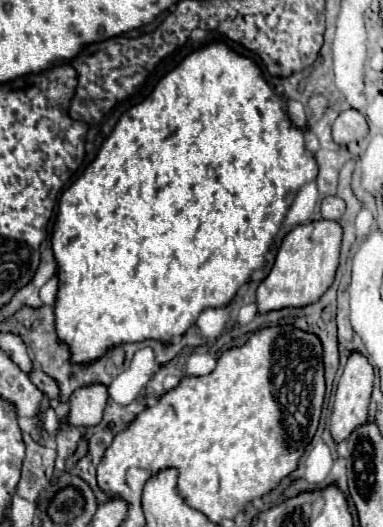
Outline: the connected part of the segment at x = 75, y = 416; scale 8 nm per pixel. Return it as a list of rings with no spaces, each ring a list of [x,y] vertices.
[[[90,385],[76,389],[70,395],[68,423],[74,427],[94,427],[102,421],[104,407],[108,403],[108,389],[104,385]]]

